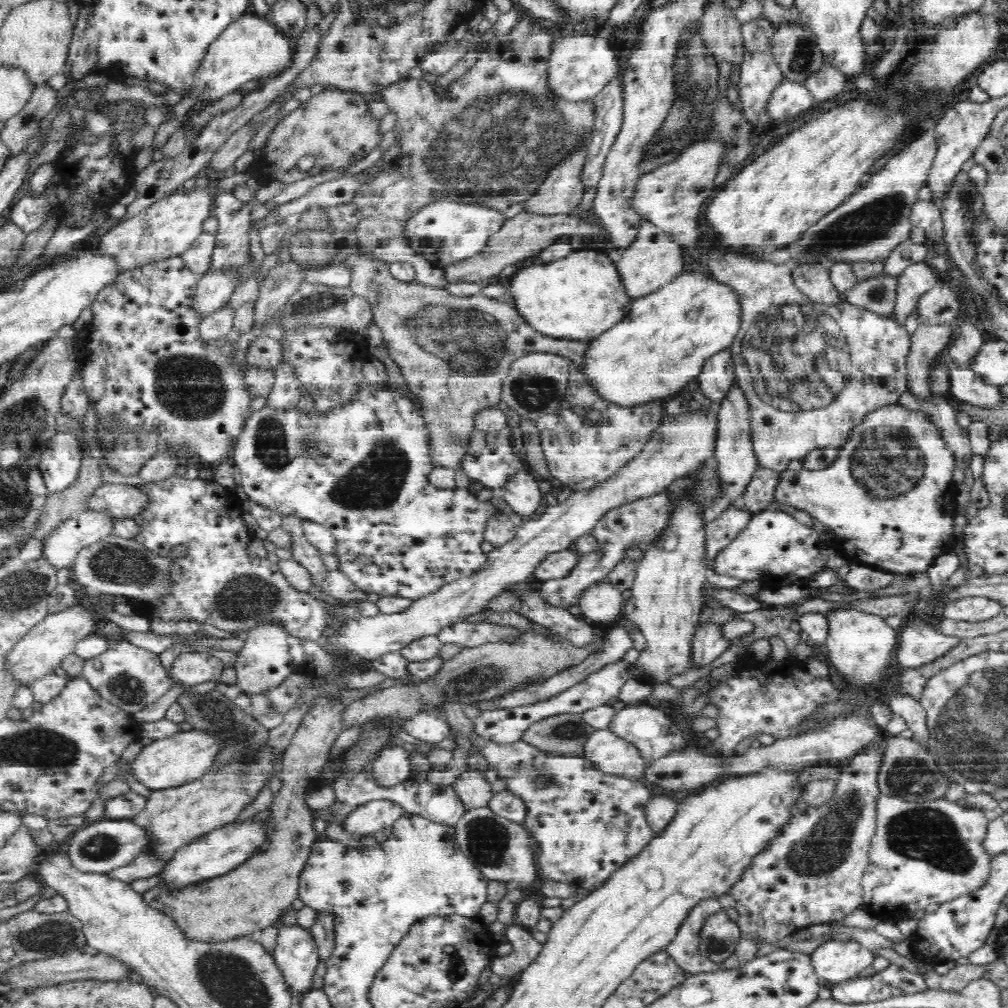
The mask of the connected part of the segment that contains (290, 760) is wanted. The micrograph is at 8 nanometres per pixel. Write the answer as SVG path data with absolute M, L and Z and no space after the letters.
M326 689L312 705L296 731L290 746L281 760L283 778L281 789L275 793L271 805L272 816L264 830L264 842L254 848L252 856L242 862L230 874L224 874L212 882L194 885L181 893L168 893L168 889L153 888L143 894L152 907L172 915L188 938L206 941L224 941L251 935L274 926L292 902L299 898L301 875L311 857L315 844L322 836L314 832L315 815L308 807L305 796L311 779L317 778L326 763L330 747L340 732L342 703L329 698L336 689Z

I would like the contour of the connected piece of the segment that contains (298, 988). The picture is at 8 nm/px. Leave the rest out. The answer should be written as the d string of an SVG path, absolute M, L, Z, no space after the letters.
M283 925L278 929L273 957L291 998L301 1004L314 988L315 970L320 962L312 935L297 925Z

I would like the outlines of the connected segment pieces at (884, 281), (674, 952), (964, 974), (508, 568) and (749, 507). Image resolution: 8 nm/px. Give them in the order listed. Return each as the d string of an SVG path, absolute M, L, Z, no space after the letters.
M882 271L872 278L861 280L853 289L844 293L844 301L881 318L892 318L898 296L899 274Z
M710 894L700 902L696 902L696 906L692 906L692 910L689 910L688 916L677 929L672 942L665 948L678 966L693 975L726 970L723 964L712 962L698 953L700 928L710 914L722 909L718 901L720 895L722 894Z
M964 964L950 969L945 975L938 975L931 967L927 967L927 974L922 974L929 988L953 988L954 990L964 988L970 982L986 978L986 964Z
M712 413L697 417L684 415L675 421L663 421L651 434L644 450L604 482L586 490L576 490L562 504L543 506L534 517L524 519L514 539L487 554L481 570L442 586L436 593L412 601L404 612L360 615L328 632L321 641L333 653L370 662L384 654L398 652L423 636L437 636L440 630L464 622L468 616L488 609L498 596L512 592L516 584L530 583L542 562L546 562L552 554L574 550L580 538L592 537L596 526L612 514L611 510L664 493L667 486L692 472L700 462L713 460L716 432L717 415Z
M758 469L750 481L746 492L735 502L736 509L744 511L749 518L754 518L762 512L770 510L774 499L774 488L778 482L779 473L768 469Z

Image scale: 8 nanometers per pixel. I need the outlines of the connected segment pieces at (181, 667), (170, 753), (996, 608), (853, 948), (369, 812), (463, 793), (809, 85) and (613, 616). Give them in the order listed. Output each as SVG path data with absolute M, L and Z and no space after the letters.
M184 653L177 654L172 669L169 672L172 686L184 686L192 688L196 684L204 682L220 683L220 677L225 671L224 662L214 656L205 653Z
M192 730L178 731L173 737L155 740L144 746L132 764L128 764L128 768L134 780L151 792L168 790L198 780L208 773L216 752L218 743L214 741L214 737Z
M966 596L944 605L944 618L956 622L984 622L1003 612L1000 602L984 596Z
M830 941L811 954L811 964L819 983L834 986L860 978L874 958L874 953L860 943Z
M374 801L352 812L347 819L342 820L341 824L348 833L360 838L362 835L373 834L387 826L393 826L406 814L406 810L395 802Z
M470 770L461 774L453 784L467 809L488 807L496 794L484 772Z
M824 64L819 72L812 74L806 80L804 86L812 99L818 104L840 96L846 88L846 82L847 80L838 70Z
M612 584L592 586L584 598L580 600L580 609L584 613L585 622L594 627L597 624L621 624L624 622L623 593Z

